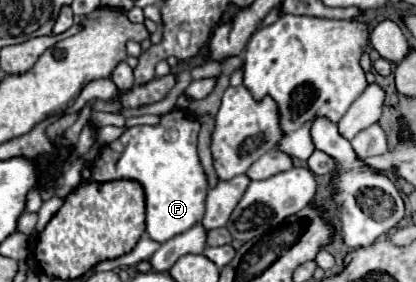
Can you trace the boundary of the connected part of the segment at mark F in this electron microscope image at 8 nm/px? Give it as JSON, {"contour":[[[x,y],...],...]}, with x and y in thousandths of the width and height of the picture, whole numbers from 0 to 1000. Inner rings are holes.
{"contour":[[[411,390],[382,418],[377,447],[305,454],[276,504],[243,518],[219,617],[228,645],[329,638],[353,709],[353,830],[377,858],[440,830],[488,780],[493,702],[502,681],[498,617],[474,546],[483,440],[450,390]]]}

